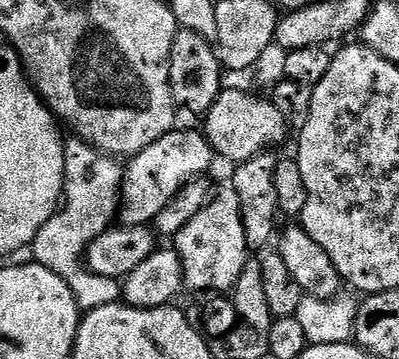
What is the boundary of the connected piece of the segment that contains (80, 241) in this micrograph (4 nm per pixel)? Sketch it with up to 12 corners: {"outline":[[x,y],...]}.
{"outline":[[66,141],[65,203],[29,252],[80,309],[118,304],[120,281],[87,269],[103,208],[120,207],[125,168]]}

